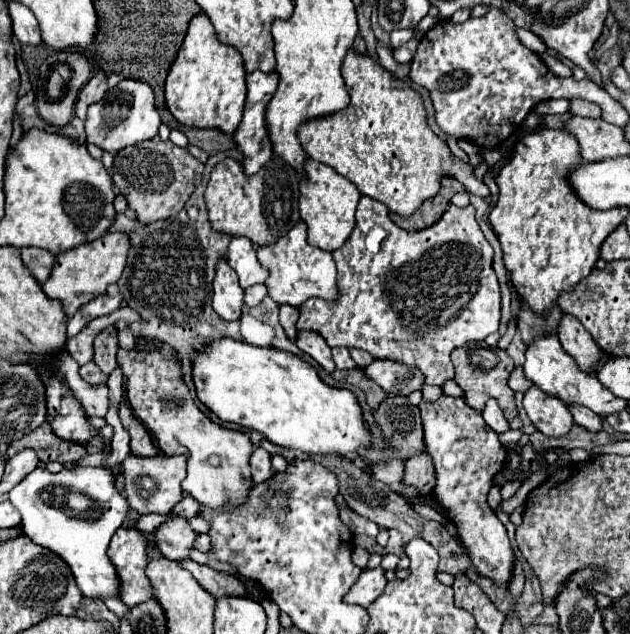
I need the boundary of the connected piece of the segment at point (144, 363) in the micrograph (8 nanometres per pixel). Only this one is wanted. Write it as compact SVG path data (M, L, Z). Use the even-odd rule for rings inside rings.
M162 345L156 351L118 349L116 359L126 377L126 399L134 415L154 433L162 453L188 455L190 465L188 475L182 481L182 489L210 509L222 507L226 501L244 503L252 487L248 463L252 455L250 435L244 431L226 429L206 417L182 379L182 365L172 347Z

